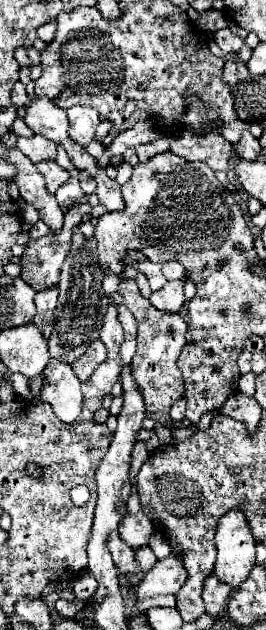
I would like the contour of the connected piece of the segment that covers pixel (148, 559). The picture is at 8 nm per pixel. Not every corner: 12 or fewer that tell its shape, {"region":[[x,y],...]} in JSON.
{"region":[[148,546],[134,548],[140,580],[158,560]]}

